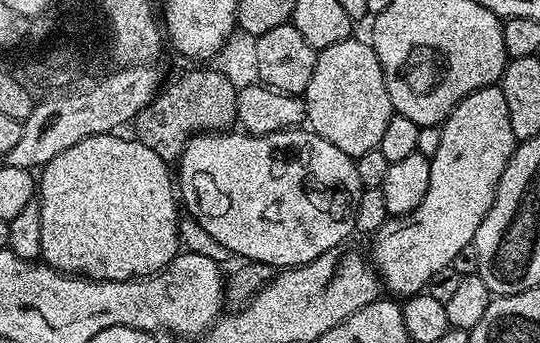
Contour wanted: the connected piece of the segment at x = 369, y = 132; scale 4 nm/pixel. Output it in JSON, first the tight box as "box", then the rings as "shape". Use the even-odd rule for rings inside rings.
{"box":[302,40,394,159],"shape":[[[356,40],[339,41],[334,43],[334,47],[326,47],[317,52],[310,87],[306,87],[302,95],[306,121],[311,132],[334,143],[338,151],[342,151],[353,159],[366,155],[366,151],[371,149],[379,149],[382,134],[386,132],[386,123],[390,123],[390,119],[394,116],[390,95],[386,91],[386,83],[382,75],[382,67],[378,63],[378,55],[367,40]]]}

